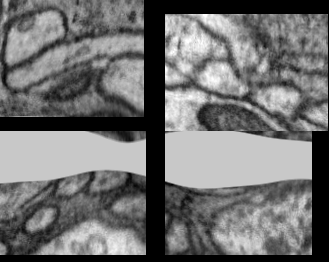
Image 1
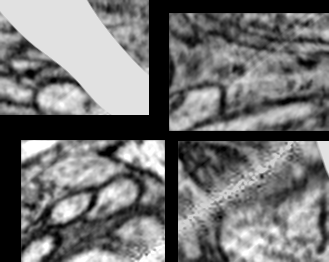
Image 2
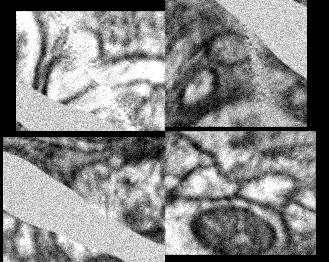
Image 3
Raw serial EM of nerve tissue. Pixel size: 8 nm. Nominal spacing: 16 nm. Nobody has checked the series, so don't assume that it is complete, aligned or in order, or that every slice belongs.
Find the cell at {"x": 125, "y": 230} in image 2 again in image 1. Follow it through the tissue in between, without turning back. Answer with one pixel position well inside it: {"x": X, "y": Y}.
{"x": 138, "y": 205}

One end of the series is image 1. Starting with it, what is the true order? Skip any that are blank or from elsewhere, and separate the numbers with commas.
1, 3, 2

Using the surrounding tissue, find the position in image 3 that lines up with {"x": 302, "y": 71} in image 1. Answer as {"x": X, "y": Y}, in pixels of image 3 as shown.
{"x": 296, "y": 160}

